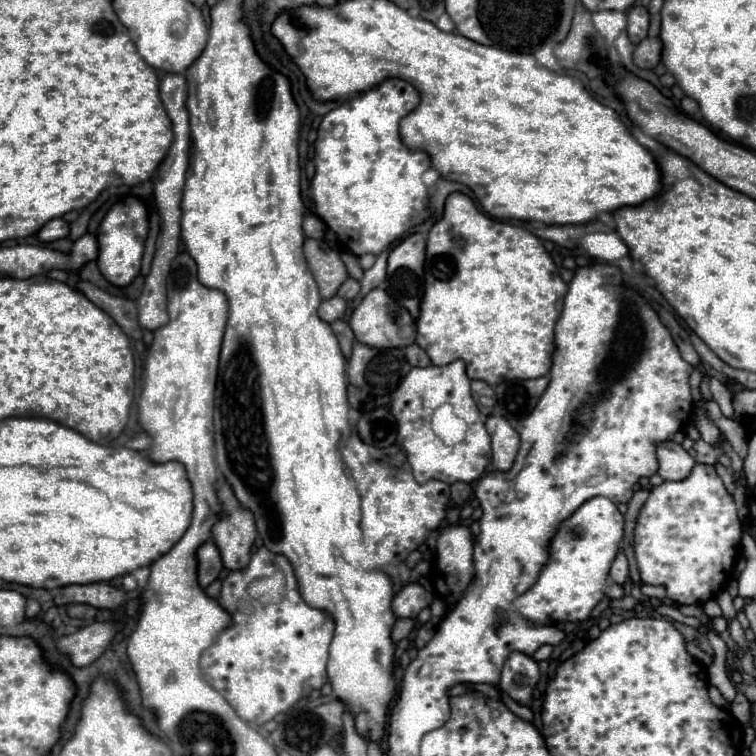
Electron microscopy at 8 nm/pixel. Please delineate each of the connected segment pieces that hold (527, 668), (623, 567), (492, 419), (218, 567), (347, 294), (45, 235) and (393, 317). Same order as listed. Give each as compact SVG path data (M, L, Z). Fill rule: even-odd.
M514 651L508 655L504 667L502 667L502 679L500 679L500 687L518 703L528 705L532 699L532 689L540 679L540 671L538 671L538 663L520 653Z
M620 549L614 563L612 563L612 567L610 567L610 579L622 585L626 581L626 577L628 577L628 561L626 561L624 551Z
M490 415L486 419L486 429L492 437L492 463L498 471L508 471L514 463L520 439L518 433L512 429L508 419Z
M206 541L198 549L198 581L202 587L208 587L222 571L222 557L214 541Z
M348 277L348 279L342 283L342 287L338 289L338 295L340 295L342 299L354 299L358 291L360 291L360 283L358 283L356 279Z
M54 219L54 221L48 221L40 231L38 231L38 239L42 243L50 243L50 241L56 241L56 239L62 239L68 235L68 223L64 219Z
M372 289L362 303L354 309L350 317L350 327L354 331L356 341L370 345L374 349L392 349L392 347L408 347L416 339L416 321L408 313L406 307L396 305L392 297L386 295L384 289Z

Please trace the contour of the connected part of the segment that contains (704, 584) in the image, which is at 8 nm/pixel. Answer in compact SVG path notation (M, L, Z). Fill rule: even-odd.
M696 463L692 473L682 481L664 481L650 491L648 501L638 513L634 529L634 551L640 569L640 579L646 585L664 585L666 595L678 605L702 605L712 599L718 587L724 587L740 551L742 525L736 513L732 495L712 465Z

